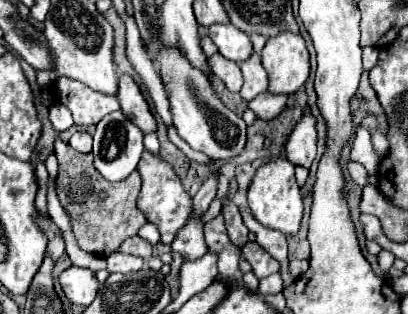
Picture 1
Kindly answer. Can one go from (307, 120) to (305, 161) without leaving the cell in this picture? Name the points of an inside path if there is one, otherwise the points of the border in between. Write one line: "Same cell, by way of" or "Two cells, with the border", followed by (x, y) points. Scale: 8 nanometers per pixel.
Same cell, by way of (303, 160)

